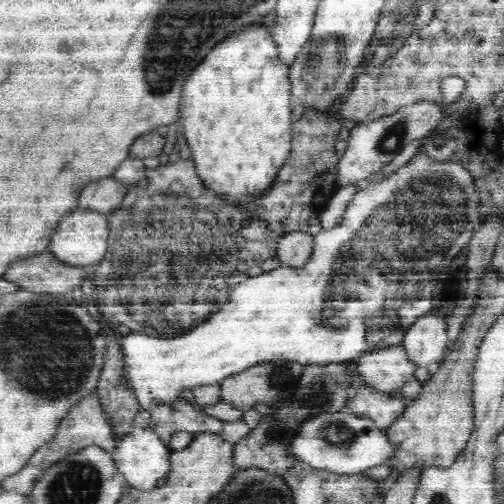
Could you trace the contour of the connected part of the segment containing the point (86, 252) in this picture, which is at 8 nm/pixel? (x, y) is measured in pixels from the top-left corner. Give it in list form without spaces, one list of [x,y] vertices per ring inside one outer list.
[[[77,208],[59,223],[56,234],[48,249],[54,258],[60,260],[64,265],[74,267],[96,266],[106,256],[109,247],[110,224],[109,214]]]

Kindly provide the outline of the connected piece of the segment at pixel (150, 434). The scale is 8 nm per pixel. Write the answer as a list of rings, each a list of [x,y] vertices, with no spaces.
[[[135,425],[124,437],[119,439],[112,452],[118,470],[130,487],[148,491],[167,478],[170,469],[170,454],[172,449],[162,442],[162,439],[151,427]]]

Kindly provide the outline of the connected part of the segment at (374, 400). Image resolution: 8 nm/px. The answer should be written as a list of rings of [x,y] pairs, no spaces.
[[[372,385],[359,387],[348,402],[348,412],[371,418],[378,428],[386,430],[405,410],[404,402],[391,393],[381,392]]]

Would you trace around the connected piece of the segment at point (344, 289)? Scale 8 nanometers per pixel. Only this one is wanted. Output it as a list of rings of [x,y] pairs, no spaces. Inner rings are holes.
[[[420,154],[410,164],[400,168],[394,176],[382,180],[380,184],[368,186],[366,190],[360,190],[356,196],[352,196],[353,200],[348,205],[344,219],[339,226],[333,230],[321,231],[313,236],[313,251],[306,265],[300,266],[300,268],[299,266],[282,265],[278,270],[264,272],[256,278],[246,278],[242,284],[238,284],[238,288],[234,288],[234,292],[230,294],[230,300],[224,304],[224,308],[218,314],[212,314],[206,324],[200,324],[198,328],[190,330],[188,334],[185,333],[170,339],[153,338],[146,334],[140,334],[140,332],[132,332],[124,338],[121,336],[119,342],[121,342],[126,360],[126,374],[124,375],[128,379],[128,385],[133,389],[139,405],[143,410],[151,411],[157,405],[176,402],[180,399],[182,392],[193,391],[198,386],[220,383],[225,378],[238,374],[252,365],[258,364],[258,362],[270,361],[280,357],[303,366],[308,364],[324,365],[330,361],[340,360],[352,362],[352,358],[359,358],[365,352],[388,348],[392,345],[401,345],[406,331],[420,316],[424,316],[432,308],[434,280],[438,280],[438,272],[434,272],[434,264],[442,264],[442,260],[456,260],[458,248],[462,248],[462,244],[468,244],[470,236],[474,236],[474,228],[479,228],[478,224],[482,224],[482,220],[484,220],[482,208],[486,208],[486,206],[482,206],[481,201],[478,200],[476,190],[474,176],[472,176],[468,167],[464,167],[464,163],[454,161],[454,159],[450,159],[450,162],[434,162],[434,160],[430,160],[430,157]],[[338,254],[374,254],[376,260],[372,260],[372,256],[338,256]]]

